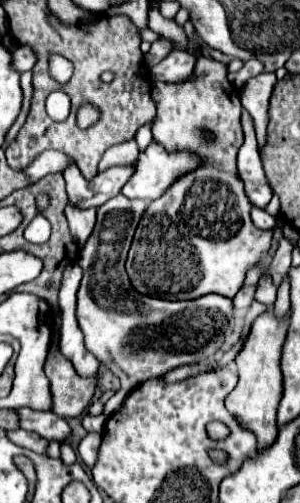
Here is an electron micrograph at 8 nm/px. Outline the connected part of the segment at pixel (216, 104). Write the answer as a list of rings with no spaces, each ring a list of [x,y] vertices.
[[[200,56],[194,68],[195,78],[181,84],[155,82],[153,100],[157,104],[157,118],[153,124],[153,140],[161,142],[167,150],[193,150],[201,152],[207,164],[193,174],[175,182],[159,200],[153,200],[141,216],[135,230],[135,238],[129,250],[127,274],[137,292],[165,298],[165,300],[193,300],[205,294],[221,294],[225,298],[235,298],[243,288],[245,274],[253,268],[261,256],[271,248],[273,230],[261,230],[251,222],[251,204],[245,196],[243,182],[235,174],[235,156],[243,144],[241,130],[241,100],[239,90],[227,80],[227,66],[213,60],[211,56]]]

